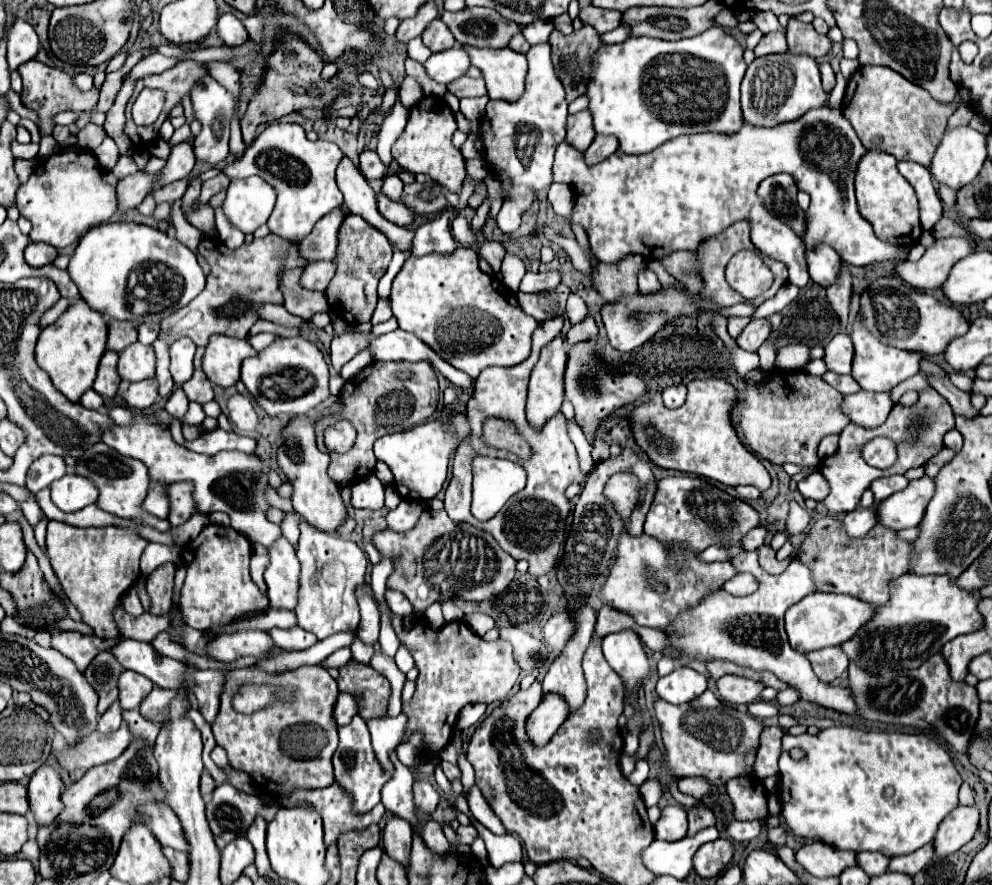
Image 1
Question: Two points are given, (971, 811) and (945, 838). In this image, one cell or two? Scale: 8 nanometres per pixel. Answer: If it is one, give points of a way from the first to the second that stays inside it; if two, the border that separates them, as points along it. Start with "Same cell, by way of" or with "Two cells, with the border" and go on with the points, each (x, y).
Same cell, by way of (960, 823)

